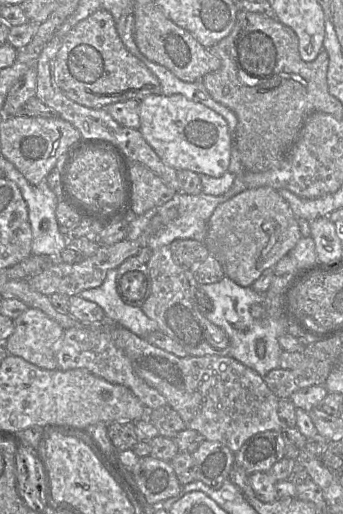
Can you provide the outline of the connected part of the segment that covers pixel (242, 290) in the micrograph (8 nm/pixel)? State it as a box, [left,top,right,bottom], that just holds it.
[201,276,288,378]

